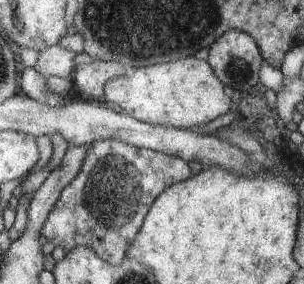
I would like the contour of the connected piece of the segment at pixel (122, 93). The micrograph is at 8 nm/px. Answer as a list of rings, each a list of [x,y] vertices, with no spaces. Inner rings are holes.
[[[193,56],[130,68],[105,84],[101,100],[110,106],[117,104],[124,113],[142,123],[188,130],[201,128],[225,114],[231,106],[209,63]]]

